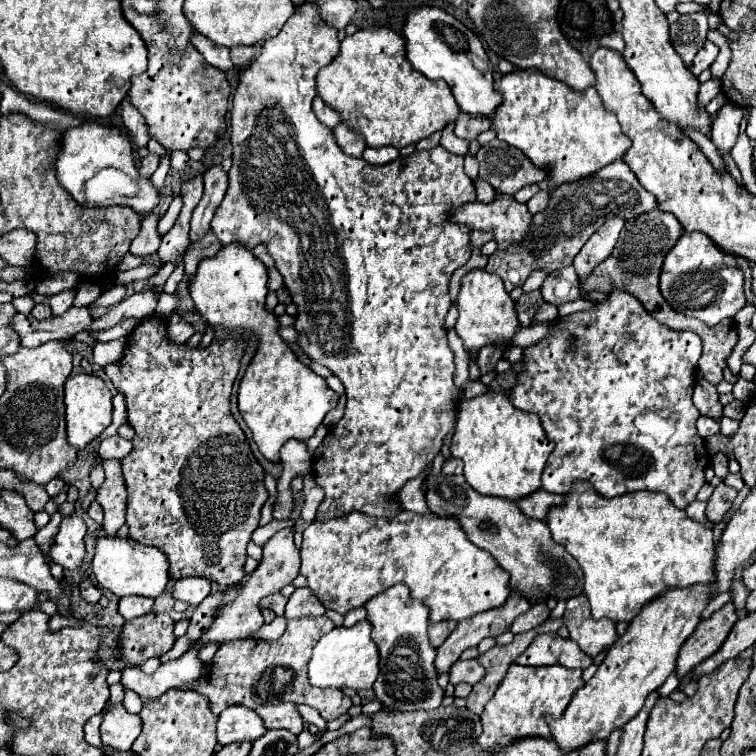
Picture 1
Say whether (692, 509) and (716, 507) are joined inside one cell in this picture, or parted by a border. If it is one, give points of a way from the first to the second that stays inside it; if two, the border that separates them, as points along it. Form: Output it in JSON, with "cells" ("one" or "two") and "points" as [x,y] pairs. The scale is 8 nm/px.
{"cells":"two","points":[[704,504],[707,507],[707,518],[709,518],[711,522],[715,523]]}

